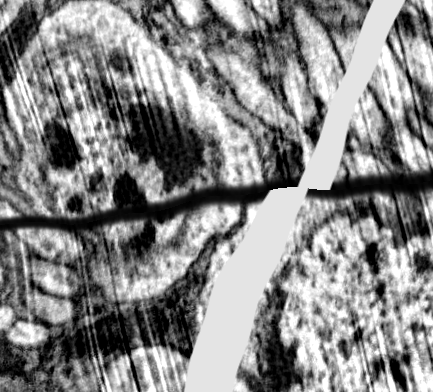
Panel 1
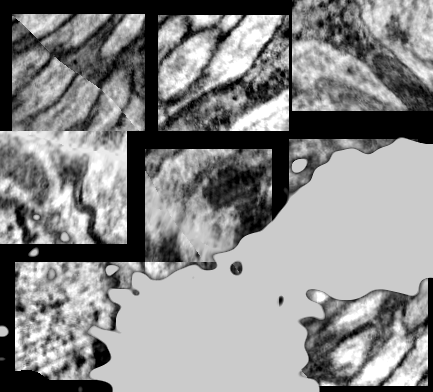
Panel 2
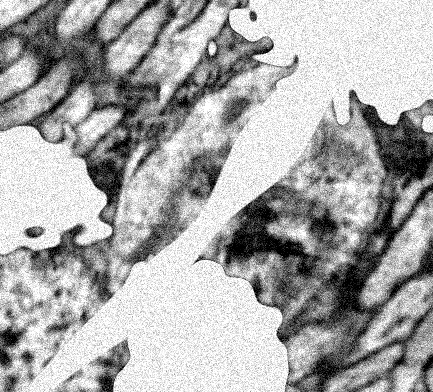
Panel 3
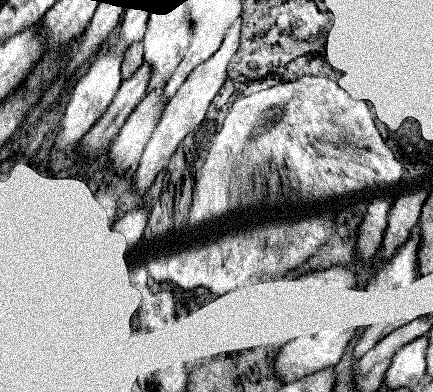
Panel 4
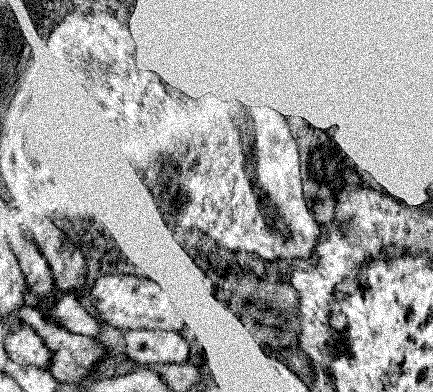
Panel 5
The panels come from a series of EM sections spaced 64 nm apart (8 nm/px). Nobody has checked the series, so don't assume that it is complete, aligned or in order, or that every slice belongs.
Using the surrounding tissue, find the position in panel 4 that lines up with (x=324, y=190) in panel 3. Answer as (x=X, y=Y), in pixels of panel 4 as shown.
(x=345, y=176)

